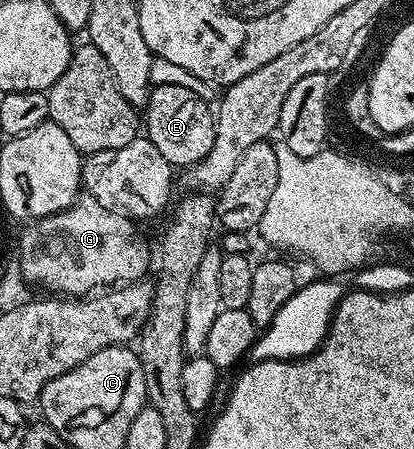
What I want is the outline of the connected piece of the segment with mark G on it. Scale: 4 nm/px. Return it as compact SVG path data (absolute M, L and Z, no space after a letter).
M88 194L79 195L71 208L51 216L41 216L27 223L18 240L18 266L22 279L35 288L47 288L47 293L61 294L66 298L85 298L107 286L121 286L127 282L143 279L146 267L152 264L152 248L146 245L144 237L138 233L139 225L129 216L100 206L96 198Z

